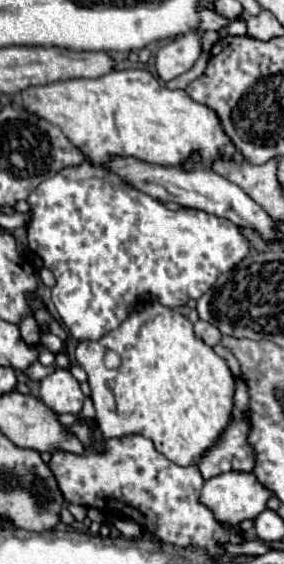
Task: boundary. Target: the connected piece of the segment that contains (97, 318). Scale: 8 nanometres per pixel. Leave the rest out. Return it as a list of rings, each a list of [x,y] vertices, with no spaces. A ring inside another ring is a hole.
[[[90,163],[72,165],[72,167],[62,169],[52,179],[44,181],[42,185],[38,185],[30,193],[28,203],[32,205],[32,219],[28,223],[28,247],[44,261],[44,267],[54,273],[56,285],[52,287],[52,301],[54,301],[64,325],[68,327],[70,335],[74,339],[78,339],[78,341],[84,341],[84,339],[98,341],[106,333],[114,331],[126,317],[130,317],[130,313],[134,311],[134,307],[138,303],[152,305],[154,301],[158,301],[158,303],[162,303],[162,305],[166,305],[170,309],[184,307],[188,303],[188,299],[198,299],[202,293],[206,293],[206,289],[212,287],[212,283],[216,281],[216,277],[220,273],[226,273],[228,269],[238,265],[238,261],[242,261],[250,253],[250,243],[242,237],[240,229],[234,223],[230,223],[228,219],[220,219],[220,217],[208,215],[208,213],[198,211],[198,209],[184,209],[182,207],[178,211],[172,211],[164,203],[154,201],[154,197],[146,197],[146,193],[138,193],[138,189],[130,189],[130,185],[126,185],[126,181],[122,181],[122,177],[118,177],[110,169],[96,167],[96,165],[90,165]]]

